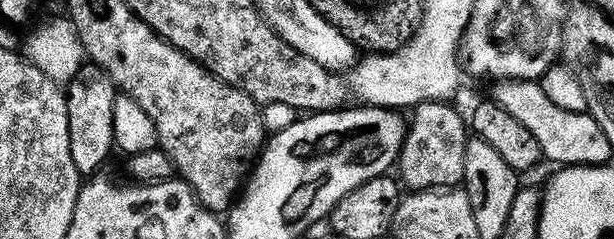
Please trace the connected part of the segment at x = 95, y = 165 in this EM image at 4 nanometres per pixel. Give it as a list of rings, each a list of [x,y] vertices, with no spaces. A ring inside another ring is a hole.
[[[93,63],[83,64],[82,70],[70,80],[65,90],[68,107],[68,139],[72,163],[79,175],[94,175],[106,161],[110,149],[115,148],[112,135],[112,103],[116,96],[114,80]]]

